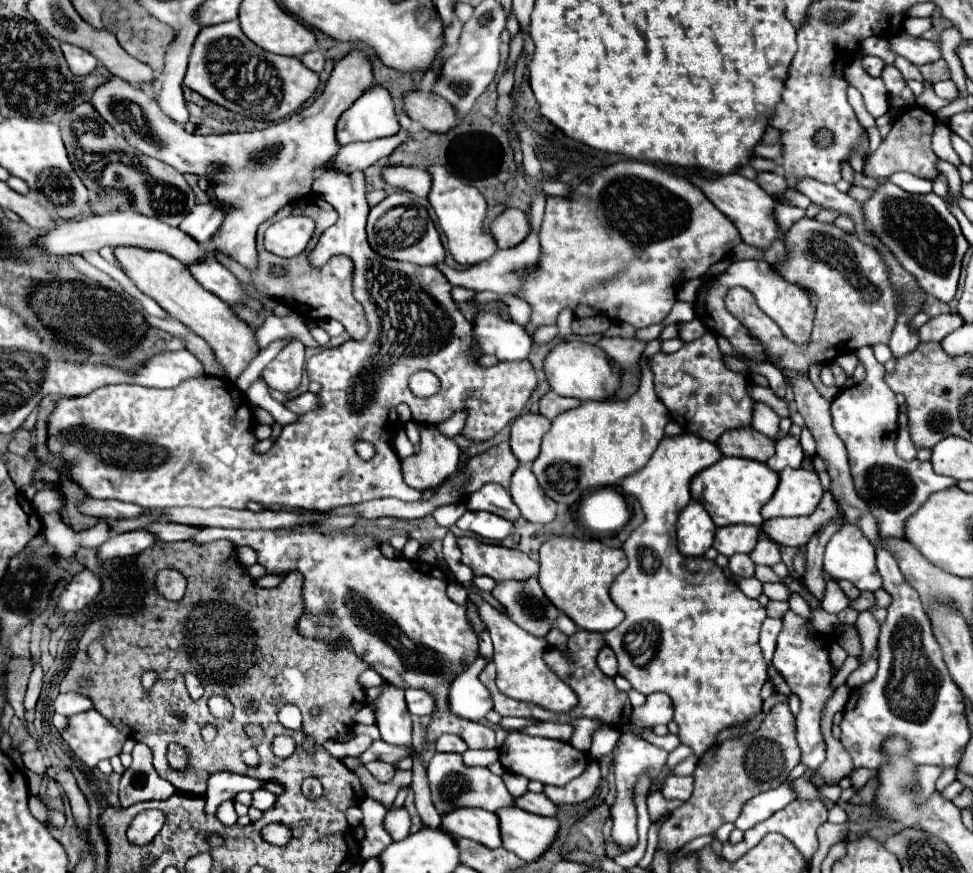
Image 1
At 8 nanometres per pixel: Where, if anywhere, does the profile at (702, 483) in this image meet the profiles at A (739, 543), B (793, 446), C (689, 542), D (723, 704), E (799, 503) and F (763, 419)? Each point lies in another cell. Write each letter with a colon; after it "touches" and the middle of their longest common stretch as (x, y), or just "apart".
A: touches (738, 524)
B: touches (770, 469)
C: touches (706, 512)
D: touches (698, 473)
E: touches (770, 499)
F: apart

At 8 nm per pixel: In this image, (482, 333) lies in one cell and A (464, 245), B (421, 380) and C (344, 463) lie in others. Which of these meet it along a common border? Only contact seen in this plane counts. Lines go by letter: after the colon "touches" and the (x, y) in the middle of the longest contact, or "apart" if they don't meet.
A: apart
B: apart
C: touches (472, 338)

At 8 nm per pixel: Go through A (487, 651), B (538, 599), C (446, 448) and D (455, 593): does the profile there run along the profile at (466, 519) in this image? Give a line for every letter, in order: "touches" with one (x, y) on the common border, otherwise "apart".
A: apart
B: apart
C: apart
D: apart

